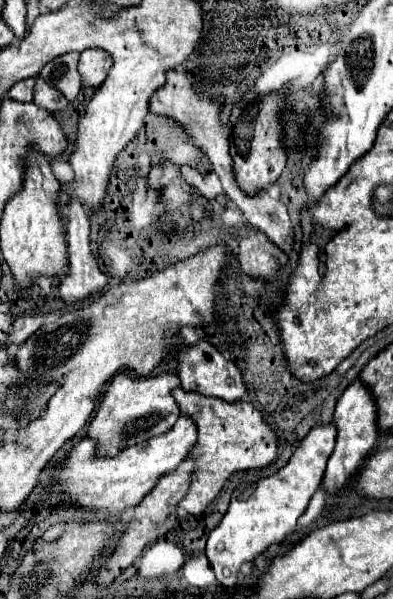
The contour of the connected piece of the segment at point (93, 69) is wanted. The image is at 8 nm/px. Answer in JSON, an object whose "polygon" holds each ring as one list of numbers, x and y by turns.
{"polygon":[[89,48,81,52,81,60,79,60,79,72,83,76,85,86,93,86,99,88,112,65,113,59,109,53,100,48]]}

